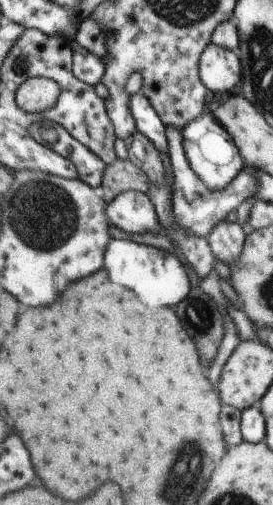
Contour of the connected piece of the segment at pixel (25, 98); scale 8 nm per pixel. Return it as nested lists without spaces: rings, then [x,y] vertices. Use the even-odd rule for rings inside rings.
[[[47,77],[30,78],[17,91],[17,104],[24,112],[34,114],[49,111],[57,105],[61,87]]]

